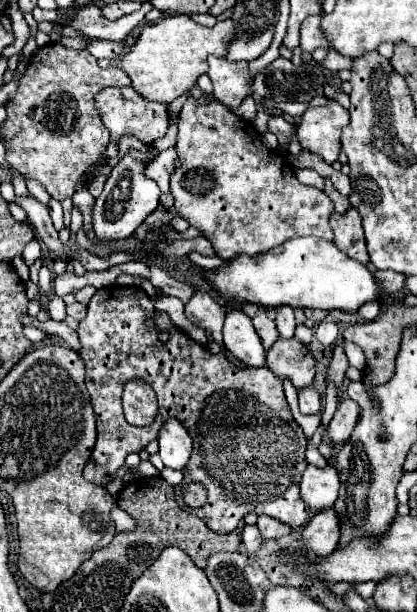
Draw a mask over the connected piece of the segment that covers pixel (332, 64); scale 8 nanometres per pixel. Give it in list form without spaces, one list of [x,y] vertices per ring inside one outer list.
[[[330,48],[326,58],[319,64],[323,68],[336,73],[343,69],[351,70],[353,67],[353,59],[350,57],[344,57],[334,51],[334,49]]]

